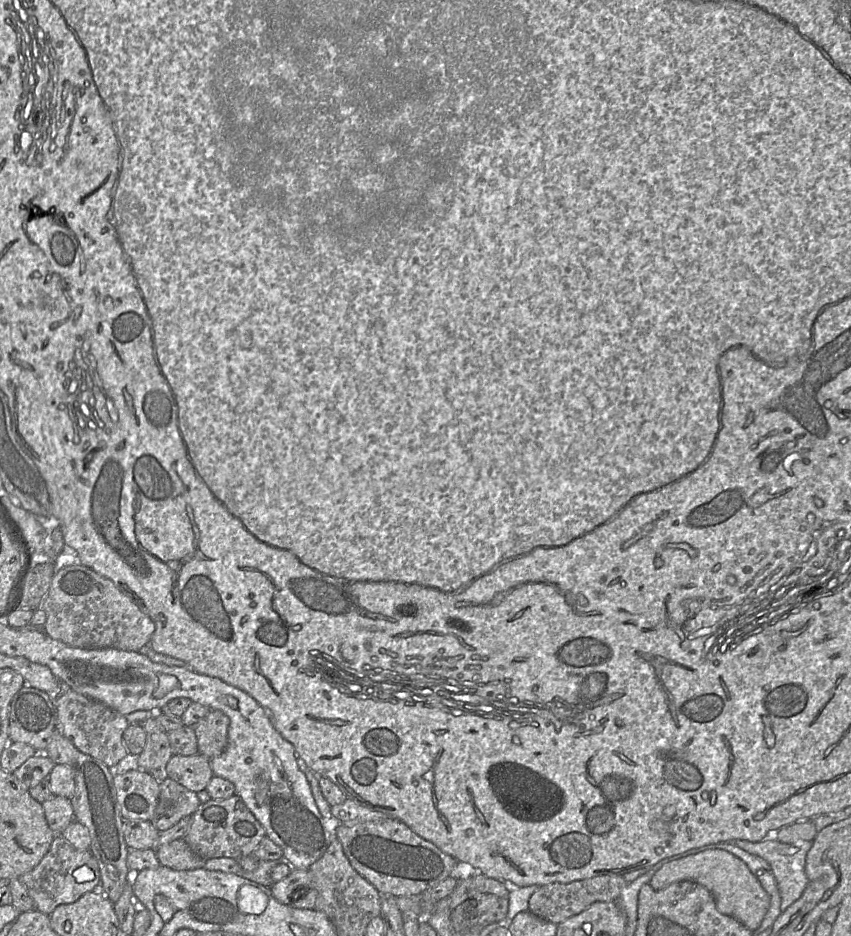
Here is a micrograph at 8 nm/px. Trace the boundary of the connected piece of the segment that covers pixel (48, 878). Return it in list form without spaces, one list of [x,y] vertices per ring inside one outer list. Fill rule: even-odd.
[[[56,835],[40,863],[20,878],[35,903],[35,909],[50,916],[62,904],[76,902],[82,895],[100,889],[100,873],[90,850],[77,850],[61,835]]]

